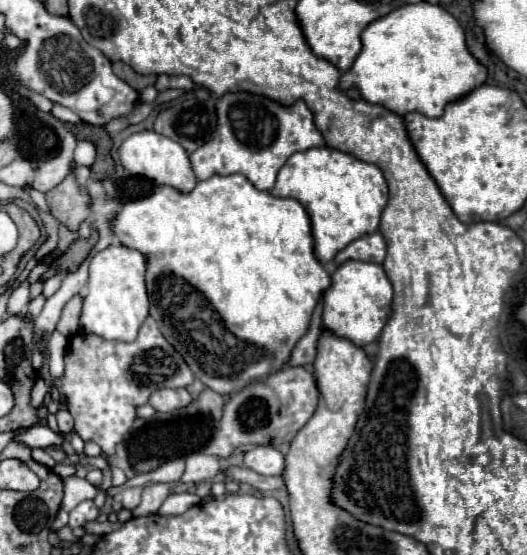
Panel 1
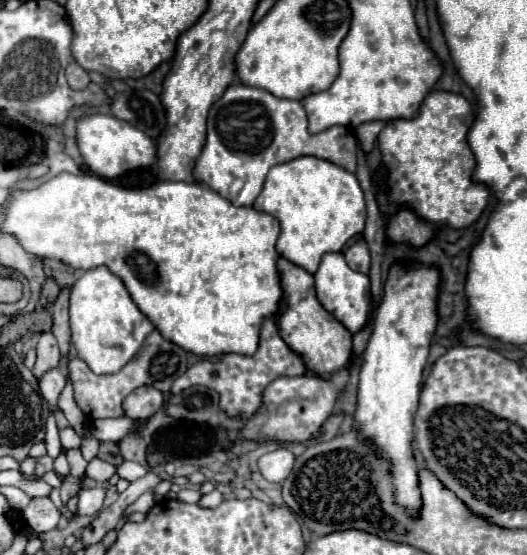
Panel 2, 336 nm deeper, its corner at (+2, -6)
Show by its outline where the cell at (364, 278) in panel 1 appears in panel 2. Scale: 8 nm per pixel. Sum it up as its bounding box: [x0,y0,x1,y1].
[314,254,370,334]

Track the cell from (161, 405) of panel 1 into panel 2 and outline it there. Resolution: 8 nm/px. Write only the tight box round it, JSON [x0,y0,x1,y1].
[124,386,164,418]

